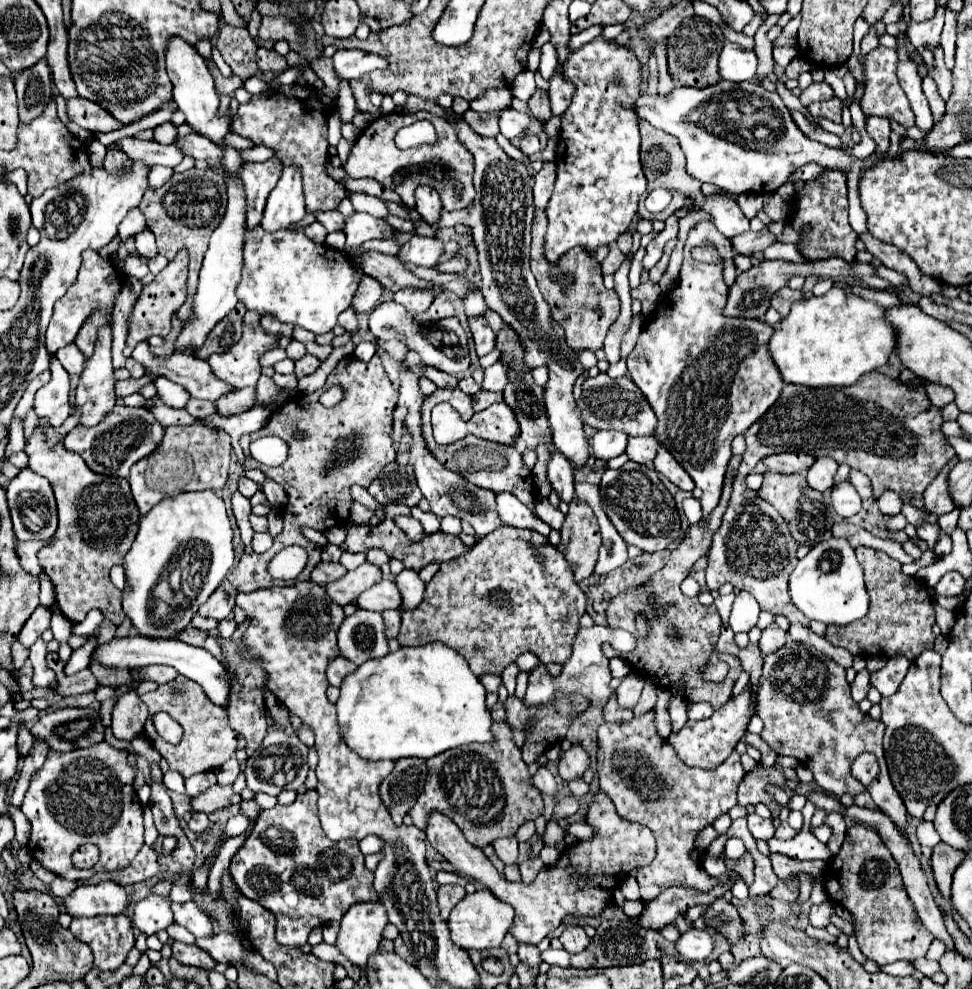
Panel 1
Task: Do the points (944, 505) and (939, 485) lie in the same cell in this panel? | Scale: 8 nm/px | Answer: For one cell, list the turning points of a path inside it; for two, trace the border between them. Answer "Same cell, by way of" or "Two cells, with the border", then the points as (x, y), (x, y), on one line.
Same cell, by way of (944, 495)

